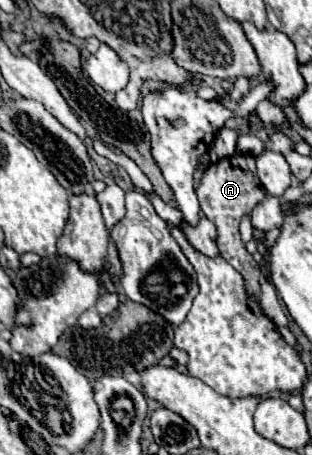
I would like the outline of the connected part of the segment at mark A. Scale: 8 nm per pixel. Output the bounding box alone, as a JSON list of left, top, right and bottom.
[196,155,266,217]

